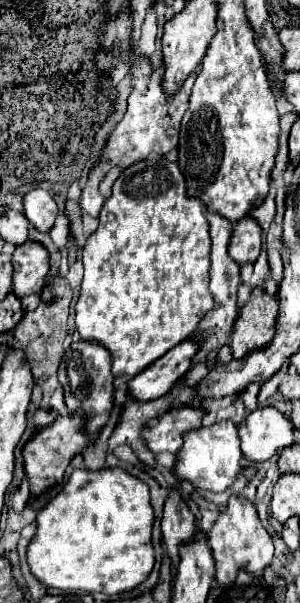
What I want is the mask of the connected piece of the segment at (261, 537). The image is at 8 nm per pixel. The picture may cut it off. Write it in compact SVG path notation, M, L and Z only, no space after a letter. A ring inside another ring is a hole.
M231 496L227 510L213 524L213 528L209 532L209 546L211 546L213 558L217 562L217 576L215 578L221 586L231 586L235 582L239 570L245 570L247 574L261 578L263 570L273 560L271 536L261 526L255 506L241 496Z

